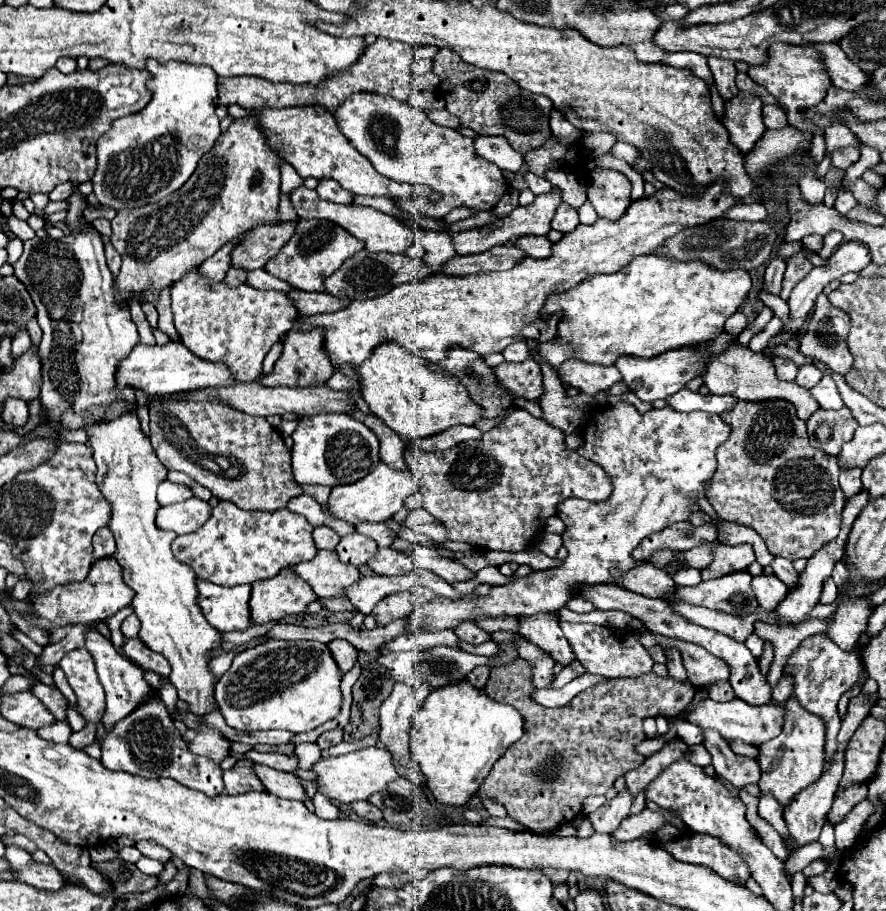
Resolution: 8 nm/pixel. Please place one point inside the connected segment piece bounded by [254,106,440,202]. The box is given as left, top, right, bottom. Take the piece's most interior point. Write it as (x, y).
(308, 137)

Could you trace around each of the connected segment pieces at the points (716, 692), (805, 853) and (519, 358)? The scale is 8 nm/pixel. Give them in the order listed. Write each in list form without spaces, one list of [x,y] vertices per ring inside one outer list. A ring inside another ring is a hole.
[[[724,682],[724,684],[714,684],[712,688],[708,688],[710,692],[710,698],[716,700],[716,702],[728,702],[734,698],[734,692],[732,692],[732,686],[730,682]]]
[[[812,842],[812,844],[806,844],[798,850],[794,850],[790,854],[790,858],[786,860],[786,872],[788,874],[794,874],[794,872],[800,872],[806,864],[810,864],[812,860],[816,858],[822,858],[824,856],[824,846],[820,842]]]
[[[520,340],[520,342],[514,342],[508,348],[504,348],[502,350],[502,356],[504,356],[506,362],[524,362],[524,360],[530,358],[530,352],[528,352],[526,342]]]

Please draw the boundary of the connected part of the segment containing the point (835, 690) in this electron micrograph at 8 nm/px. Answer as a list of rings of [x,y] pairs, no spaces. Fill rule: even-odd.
[[[824,632],[814,634],[800,642],[800,646],[788,656],[788,662],[784,666],[784,676],[790,676],[794,680],[794,696],[798,698],[800,706],[816,714],[824,720],[826,730],[828,730],[828,740],[826,740],[826,758],[824,758],[824,770],[832,764],[832,758],[838,750],[836,746],[836,736],[840,730],[840,718],[838,718],[838,700],[844,692],[848,692],[852,686],[860,682],[860,676],[864,672],[862,660],[856,650],[842,650],[836,646]]]

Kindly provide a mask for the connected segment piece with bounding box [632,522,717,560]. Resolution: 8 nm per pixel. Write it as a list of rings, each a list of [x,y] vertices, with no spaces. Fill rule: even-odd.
[[[690,522],[672,524],[642,540],[640,546],[632,552],[634,560],[650,560],[650,556],[660,548],[671,548],[686,551],[700,542],[713,542],[717,540],[717,530],[712,524],[694,526]]]

